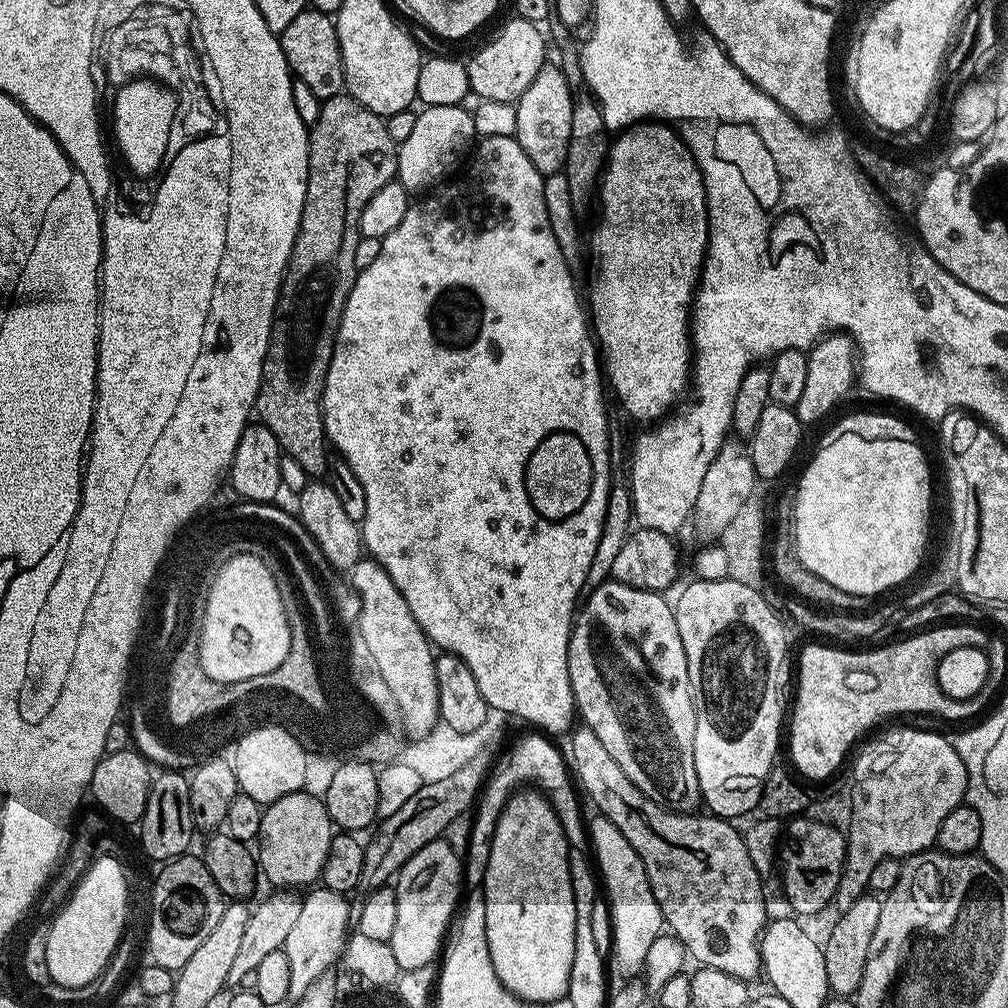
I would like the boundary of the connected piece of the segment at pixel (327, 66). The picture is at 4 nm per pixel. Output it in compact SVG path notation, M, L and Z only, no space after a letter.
M315 10L302 11L298 14L298 18L294 18L294 22L290 22L290 26L286 26L284 32L279 33L279 37L288 69L292 71L295 79L306 82L310 94L314 94L323 102L345 91L344 67L336 22L329 13Z

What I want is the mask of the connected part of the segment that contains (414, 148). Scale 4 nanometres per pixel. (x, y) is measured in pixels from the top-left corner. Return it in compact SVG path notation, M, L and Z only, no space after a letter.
M463 105L426 106L416 115L413 133L397 149L397 181L409 192L431 189L475 141L476 131L471 111Z

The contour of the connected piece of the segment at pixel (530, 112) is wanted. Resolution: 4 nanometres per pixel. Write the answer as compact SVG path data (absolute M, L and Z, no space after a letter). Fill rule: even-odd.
M552 62L545 63L538 74L526 86L516 106L515 138L522 150L530 158L533 166L545 178L559 173L566 162L566 150L570 146L570 114L574 99L573 85L562 74L562 70Z

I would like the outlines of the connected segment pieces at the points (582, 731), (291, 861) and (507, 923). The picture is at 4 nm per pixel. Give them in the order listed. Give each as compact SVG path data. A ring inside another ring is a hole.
M573 727L571 736L572 741L568 744L568 750L566 748L571 775L578 781L583 795L588 795L596 803L595 811L614 822L622 838L634 846L638 858L644 863L648 885L664 916L664 923L671 934L680 940L687 955L692 960L696 959L697 965L722 970L722 974L734 974L734 978L745 982L752 982L756 975L759 977L762 972L759 939L768 916L764 909L764 887L751 861L741 829L736 829L732 825L735 823L719 816L672 812L655 804L646 798L646 794L642 794L642 790L638 790L638 786L634 786L634 782L630 782L630 778L626 778L622 766L610 758L606 746L602 746L592 728Z
M301 790L278 798L278 802L264 808L258 837L258 844L261 844L258 868L263 879L265 876L280 890L300 890L303 884L315 885L324 871L333 835L332 819L319 795L311 796L308 790Z
M540 790L517 791L497 822L482 889L490 962L502 986L520 1000L551 1003L567 997L576 924L569 857L568 840L548 796Z

